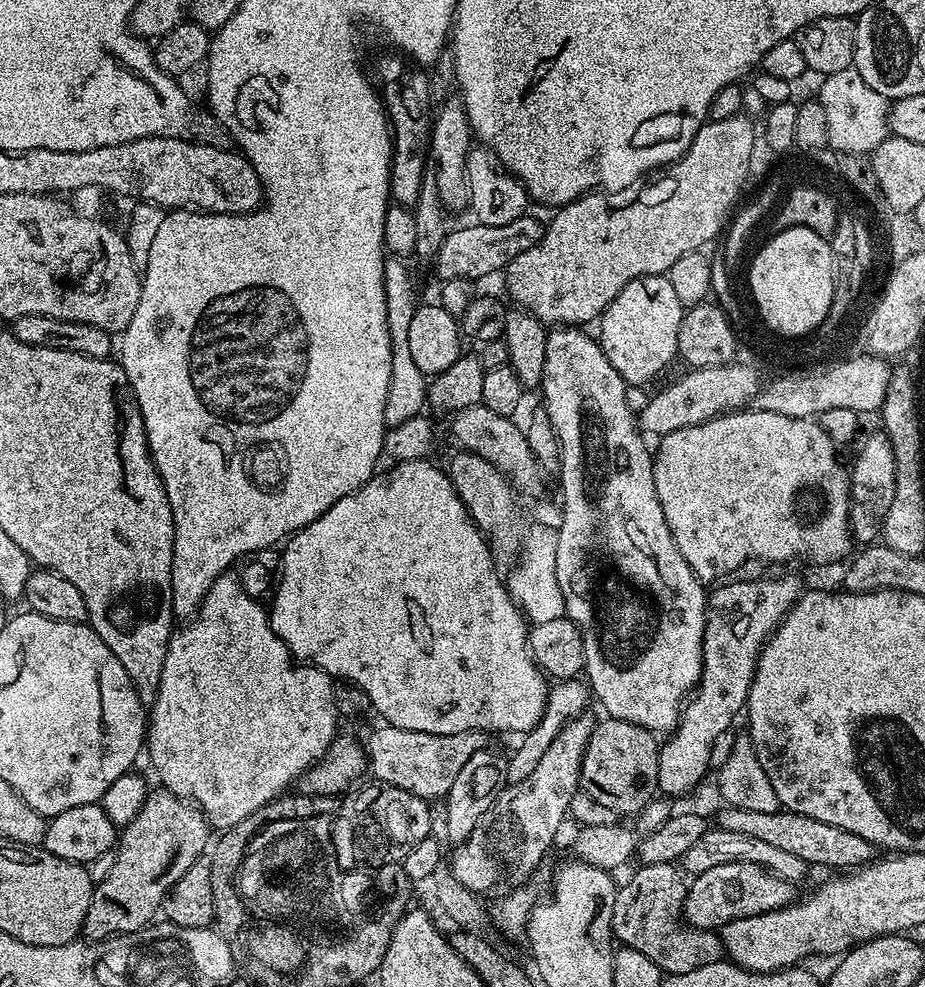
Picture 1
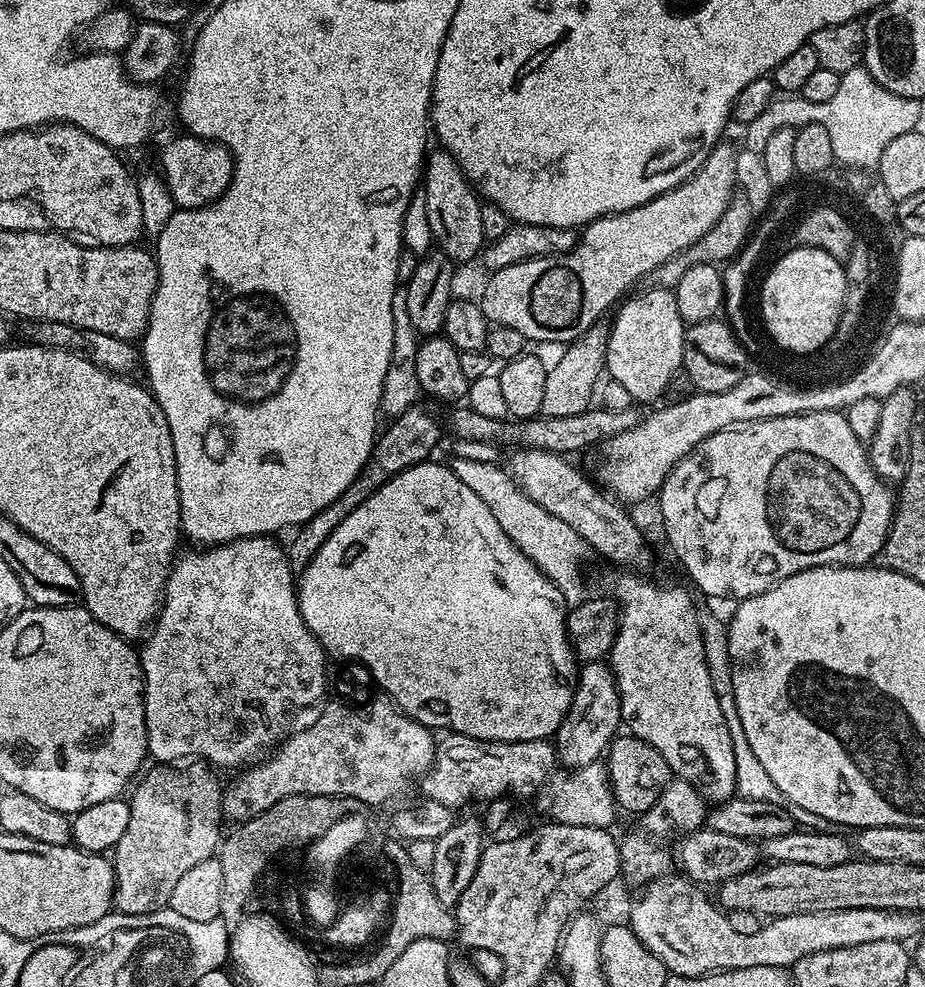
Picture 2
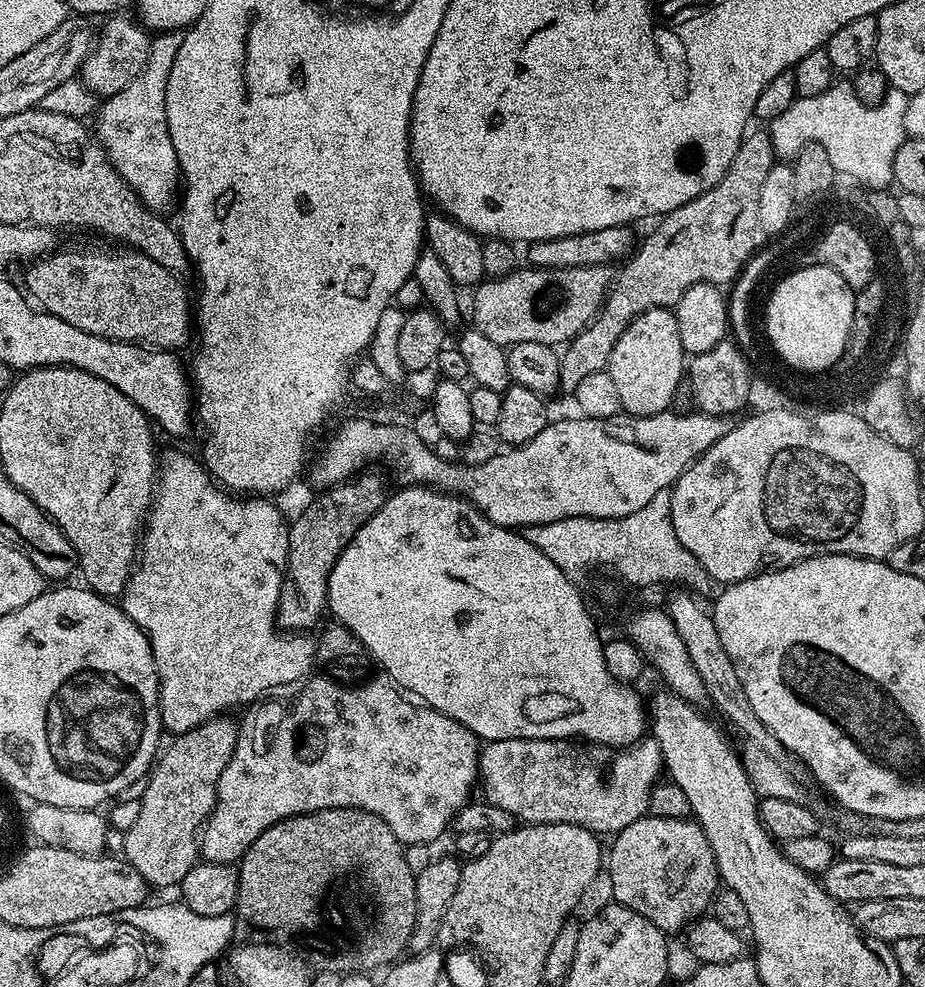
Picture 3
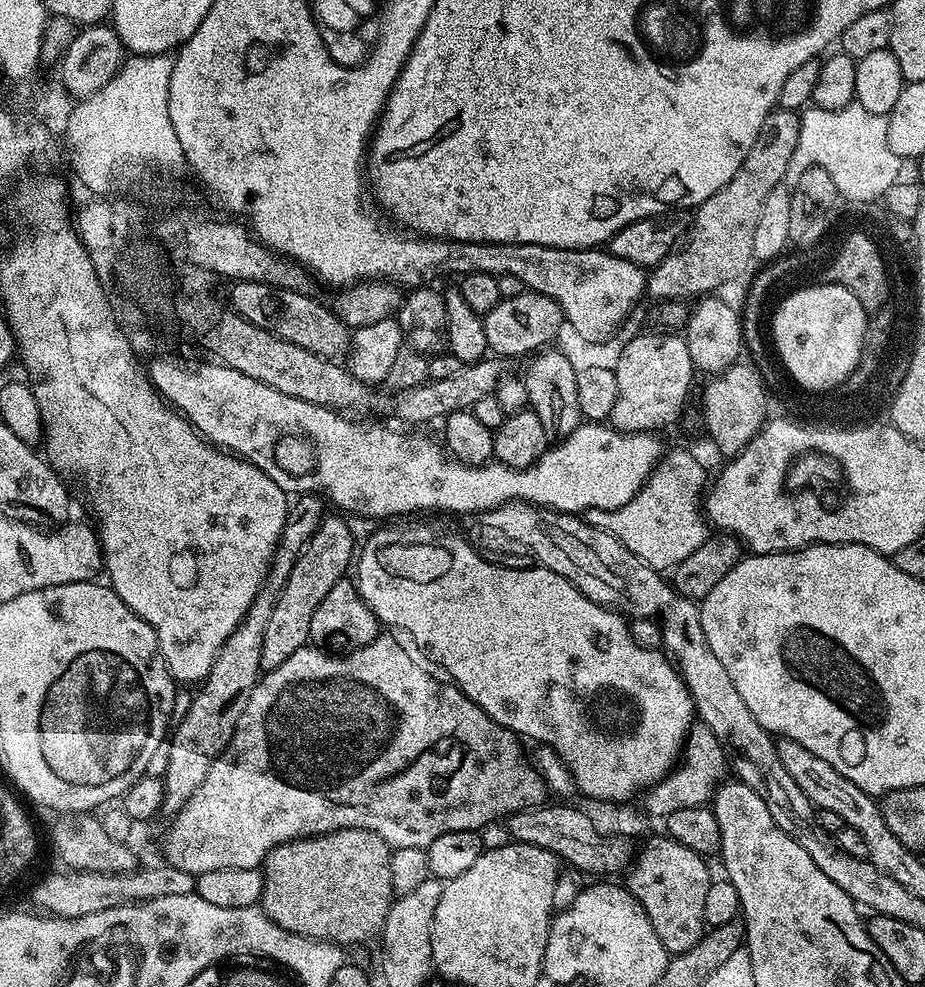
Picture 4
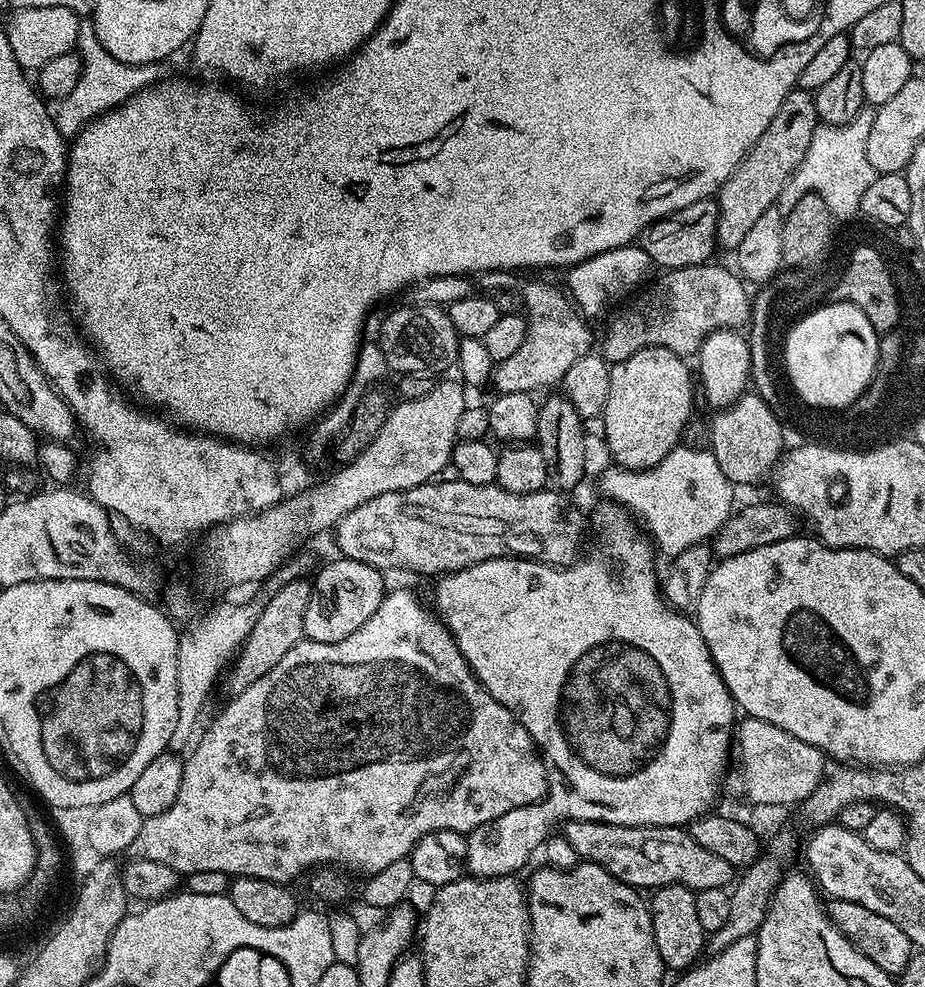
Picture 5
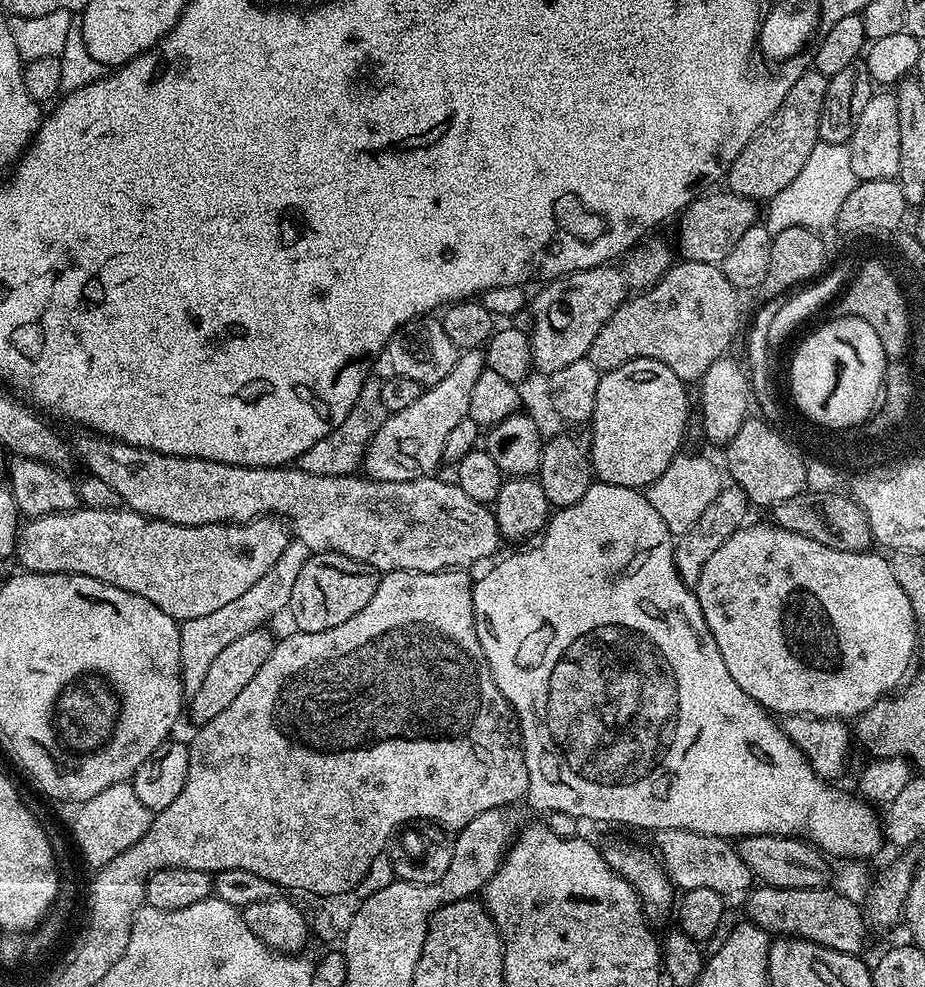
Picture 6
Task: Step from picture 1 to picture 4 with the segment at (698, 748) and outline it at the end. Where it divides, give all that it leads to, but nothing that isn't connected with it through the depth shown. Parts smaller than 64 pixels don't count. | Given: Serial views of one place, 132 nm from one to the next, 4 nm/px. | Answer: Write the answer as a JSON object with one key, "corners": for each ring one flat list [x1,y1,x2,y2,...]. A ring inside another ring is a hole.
{"corners":[[652,834,644,841,626,872,628,893,646,910,650,926,654,926,654,934,658,934,658,942,662,942,665,950,670,954,685,952,705,934,702,909,714,873,708,869,705,857,686,850,682,842,674,842,667,834]]}

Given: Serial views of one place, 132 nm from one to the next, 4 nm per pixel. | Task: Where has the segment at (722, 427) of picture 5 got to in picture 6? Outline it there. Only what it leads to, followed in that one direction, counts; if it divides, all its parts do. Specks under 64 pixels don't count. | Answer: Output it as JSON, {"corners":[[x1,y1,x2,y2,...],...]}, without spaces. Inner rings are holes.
{"corners":[[745,419,742,430,738,430,738,434,734,434,734,438,726,446,728,472,732,475,731,483,742,489,749,505,761,504,768,510,772,508,773,500,792,496,793,492,801,488,804,471,799,460,786,446,786,442,781,441,781,435,776,433,765,419,752,419]]}

